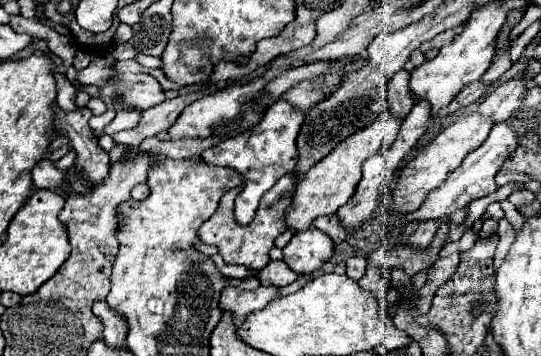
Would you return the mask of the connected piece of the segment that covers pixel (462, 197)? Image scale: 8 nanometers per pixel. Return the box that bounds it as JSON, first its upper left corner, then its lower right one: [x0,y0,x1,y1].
[406,121,522,223]

